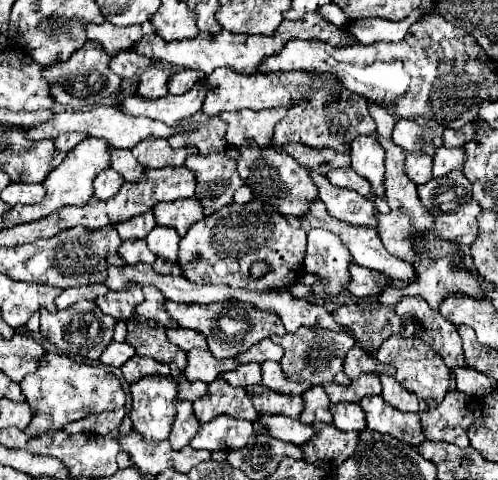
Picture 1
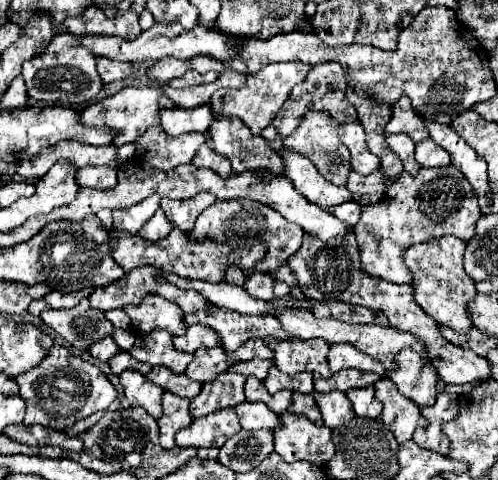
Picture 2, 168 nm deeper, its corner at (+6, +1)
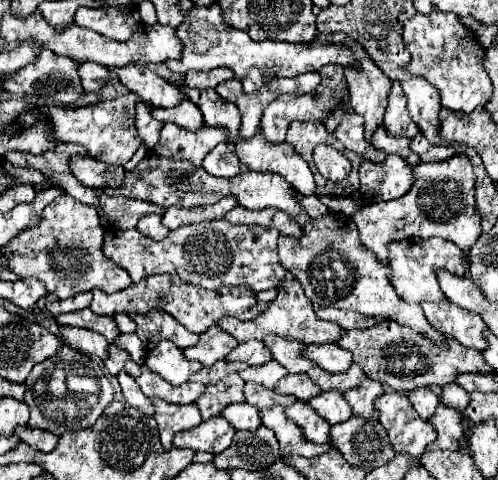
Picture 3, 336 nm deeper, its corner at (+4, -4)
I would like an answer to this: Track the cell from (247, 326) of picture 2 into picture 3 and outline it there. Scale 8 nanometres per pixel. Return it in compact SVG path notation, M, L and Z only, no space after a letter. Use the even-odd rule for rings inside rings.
M286 272L282 284L278 286L278 296L270 302L270 308L266 308L262 314L258 314L254 320L250 322L240 322L240 320L222 320L220 324L222 330L230 332L238 342L246 342L250 338L262 340L266 334L278 334L278 336L294 336L294 340L302 342L302 344L324 344L324 342L338 342L342 336L342 328L334 322L324 322L320 320L314 310L310 300L304 294L302 284L290 274Z

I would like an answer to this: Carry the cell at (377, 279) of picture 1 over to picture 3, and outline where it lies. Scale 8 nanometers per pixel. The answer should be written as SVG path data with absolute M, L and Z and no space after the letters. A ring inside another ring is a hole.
M456 154L442 162L420 162L418 168L414 168L414 176L416 180L410 192L398 200L368 204L352 218L358 226L360 242L382 262L386 262L390 242L410 236L440 236L454 242L462 252L468 252L468 248L482 234L474 200L474 174L468 156Z

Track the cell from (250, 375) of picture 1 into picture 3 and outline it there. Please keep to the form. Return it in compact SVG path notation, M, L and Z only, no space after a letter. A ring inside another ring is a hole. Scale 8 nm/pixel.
M270 360L268 364L262 364L262 366L250 366L244 372L240 372L244 382L258 382L266 388L274 388L276 382L286 374L288 374L286 368L280 366L276 360Z

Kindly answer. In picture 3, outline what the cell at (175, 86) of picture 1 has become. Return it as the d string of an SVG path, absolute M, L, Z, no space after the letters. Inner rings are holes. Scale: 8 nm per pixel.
M214 68L208 72L190 70L184 78L184 84L190 88L216 88L218 84L222 84L230 78L234 78L234 72L230 72L230 68Z

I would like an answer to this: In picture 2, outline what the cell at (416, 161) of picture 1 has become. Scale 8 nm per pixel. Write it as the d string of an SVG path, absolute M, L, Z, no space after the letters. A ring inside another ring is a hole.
M388 135L388 137L386 137L386 143L388 143L388 147L402 159L404 169L406 169L410 175L418 175L420 165L418 165L416 159L414 159L414 143L412 143L406 135Z

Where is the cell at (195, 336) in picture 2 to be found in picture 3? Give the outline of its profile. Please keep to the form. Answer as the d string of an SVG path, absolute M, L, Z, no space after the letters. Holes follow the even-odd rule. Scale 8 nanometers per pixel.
M212 326L200 334L200 342L194 348L186 348L184 356L188 360L198 360L202 366L210 366L218 360L224 360L226 354L238 346L238 340L224 332L220 326Z

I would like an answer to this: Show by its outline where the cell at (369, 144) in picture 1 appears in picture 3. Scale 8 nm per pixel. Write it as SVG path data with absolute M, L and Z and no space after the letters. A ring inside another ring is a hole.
M350 112L342 116L342 122L338 124L334 136L352 152L362 154L366 160L384 160L386 154L382 150L372 148L364 138L364 120L362 116Z

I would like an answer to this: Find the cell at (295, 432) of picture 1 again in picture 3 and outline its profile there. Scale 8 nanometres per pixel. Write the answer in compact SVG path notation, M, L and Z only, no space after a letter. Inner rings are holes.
M246 402L242 404L230 404L220 412L222 418L226 418L230 424L234 424L236 430L254 430L262 424L258 410Z

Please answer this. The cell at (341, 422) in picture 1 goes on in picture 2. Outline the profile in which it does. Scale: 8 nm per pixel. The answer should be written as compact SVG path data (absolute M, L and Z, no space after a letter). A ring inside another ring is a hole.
M332 391L326 395L314 393L314 397L322 411L322 419L324 419L326 427L336 429L336 427L348 423L348 419L354 419L354 407L344 393L340 393L340 391Z

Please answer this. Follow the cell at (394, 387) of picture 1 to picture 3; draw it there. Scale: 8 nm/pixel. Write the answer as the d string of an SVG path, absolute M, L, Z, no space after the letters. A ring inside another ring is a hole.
M386 392L376 400L380 412L380 424L386 428L390 444L396 452L420 458L428 444L436 438L436 430L430 422L424 422L412 408L406 394Z

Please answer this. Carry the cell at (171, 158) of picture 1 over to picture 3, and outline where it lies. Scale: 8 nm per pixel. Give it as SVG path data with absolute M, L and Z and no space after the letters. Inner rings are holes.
M166 122L160 134L158 148L154 148L154 154L172 160L190 160L194 166L200 166L204 156L212 152L216 144L226 140L226 128L214 128L204 124L200 130L190 132L186 128L180 128L178 124Z

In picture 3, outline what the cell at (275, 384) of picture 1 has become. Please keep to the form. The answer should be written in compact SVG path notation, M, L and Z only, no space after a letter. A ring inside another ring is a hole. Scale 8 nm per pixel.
M288 374L276 384L276 392L280 394L292 394L298 400L306 402L312 396L320 394L320 388L310 380L308 374Z

